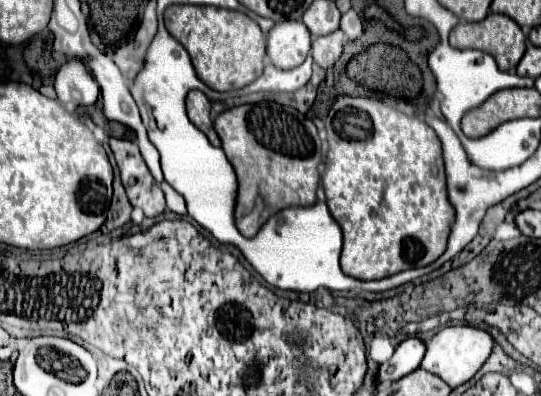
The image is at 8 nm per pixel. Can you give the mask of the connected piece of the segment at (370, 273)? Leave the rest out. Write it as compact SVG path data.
M338 97L326 115L328 153L322 187L330 215L342 229L344 247L340 267L362 281L384 279L398 271L424 267L436 261L444 249L454 219L446 197L446 177L436 133L418 117L408 117L372 97Z

